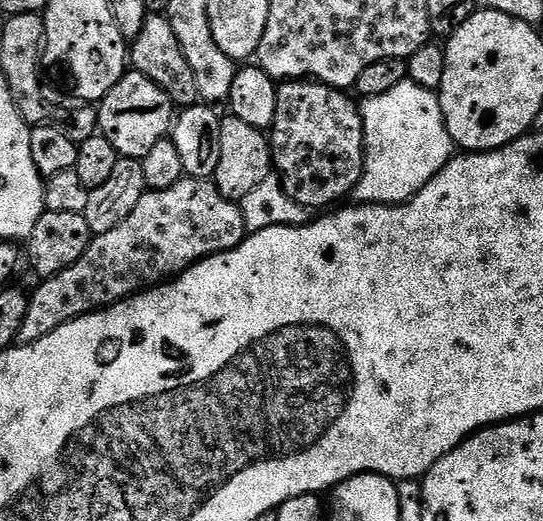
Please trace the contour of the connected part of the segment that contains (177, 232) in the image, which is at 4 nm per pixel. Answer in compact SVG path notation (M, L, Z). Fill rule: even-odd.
M181 178L174 186L161 192L145 191L138 206L130 210L130 214L114 230L106 230L106 234L93 236L86 254L74 262L66 270L56 276L50 276L39 281L36 293L28 296L26 318L22 318L22 326L16 335L20 344L33 344L46 334L58 330L71 320L82 318L91 312L98 312L101 308L109 308L119 300L127 300L137 292L155 288L185 272L198 260L205 260L207 256L217 256L219 252L234 250L244 241L246 229L242 210L239 203L225 199L216 189L215 183L206 180Z

